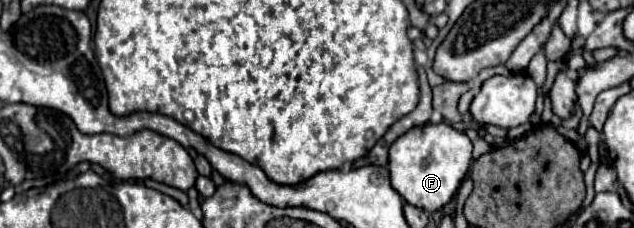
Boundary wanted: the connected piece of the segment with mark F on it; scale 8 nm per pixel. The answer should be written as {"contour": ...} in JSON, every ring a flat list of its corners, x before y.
{"contour":[[439,122,439,124,425,124,425,126,415,126,411,130,407,130,405,134,401,134,389,148,389,172,391,172,391,184,393,188,403,196,403,200,407,200,409,204,423,208,427,212,439,210,443,208,459,190,463,178,467,176,469,164,471,164,471,150,473,144,467,138,467,134,463,130,455,130,451,124,447,122]]}

